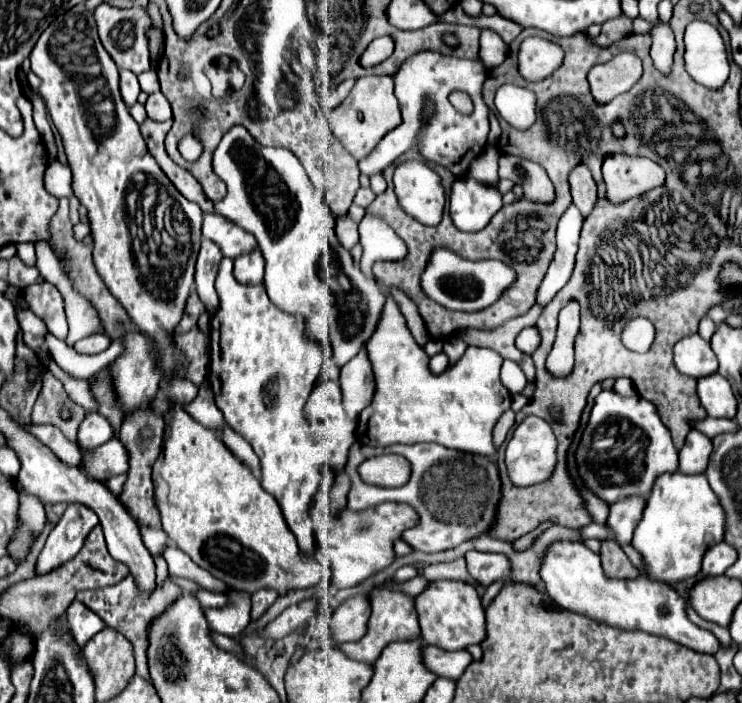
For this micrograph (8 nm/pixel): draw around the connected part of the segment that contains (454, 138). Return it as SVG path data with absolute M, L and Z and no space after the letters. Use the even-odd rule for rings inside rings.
M421 50L407 58L399 70L393 74L395 80L395 96L401 106L401 116L403 122L387 132L381 142L375 146L375 150L359 160L359 172L365 176L373 176L383 172L389 164L393 164L403 152L407 150L417 150L425 160L435 162L451 170L453 176L465 176L467 168L473 158L477 158L487 144L487 134L489 134L489 110L481 98L481 86L487 76L487 68L483 66L481 60L463 60L457 56L443 56L441 52L427 52ZM453 90L465 90L469 92L475 110L473 116L463 116L459 114L451 102L447 100ZM427 100L433 102L433 112L425 120L425 108Z

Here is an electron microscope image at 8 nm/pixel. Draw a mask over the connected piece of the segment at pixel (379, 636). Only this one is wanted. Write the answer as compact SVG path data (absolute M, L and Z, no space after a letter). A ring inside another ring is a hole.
M373 590L371 592L371 618L369 618L369 624L367 624L367 634L357 642L347 642L347 644L341 644L339 648L351 660L373 664L379 658L379 654L383 652L383 648L389 646L391 642L415 640L419 636L421 636L421 630L419 630L419 622L417 622L417 612L413 608L413 600L407 594L401 594L401 592Z

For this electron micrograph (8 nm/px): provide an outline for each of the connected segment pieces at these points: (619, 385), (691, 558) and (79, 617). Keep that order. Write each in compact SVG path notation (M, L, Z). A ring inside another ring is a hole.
M624 377L615 381L614 390L624 397L630 397L636 394L632 381Z
M663 474L655 480L643 516L633 532L631 546L641 554L645 576L665 584L677 584L699 574L705 550L723 540L723 508L707 484L705 474Z
M73 600L71 606L67 608L67 618L69 618L69 628L73 632L75 642L83 648L99 630L105 628L103 620L91 612L85 604L81 604L79 600Z

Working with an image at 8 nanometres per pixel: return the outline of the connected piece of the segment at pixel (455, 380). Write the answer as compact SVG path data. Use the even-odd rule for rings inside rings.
M385 292L385 306L381 312L381 318L377 322L375 332L371 334L367 342L367 352L373 362L375 372L375 396L373 402L361 412L359 426L357 426L357 438L363 444L371 446L391 446L391 444L415 444L415 442L435 442L451 450L479 454L485 458L495 458L495 446L491 442L491 430L497 422L497 418L510 409L512 403L511 392L501 384L499 380L499 368L503 358L493 352L491 348L479 348L479 346L467 346L463 358L453 368L447 368L443 374L431 374L429 372L429 356L425 350L413 340L403 314L399 312L399 304L391 296L391 292Z

